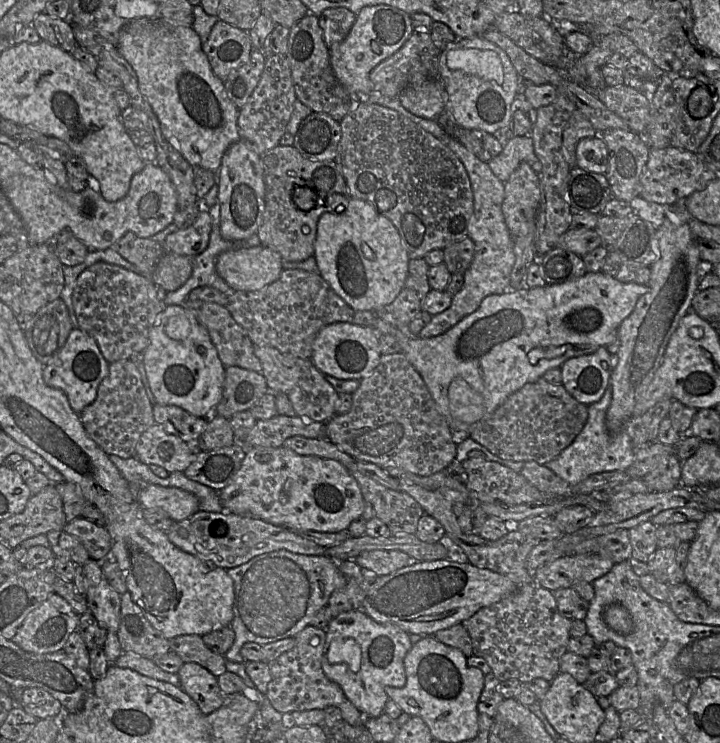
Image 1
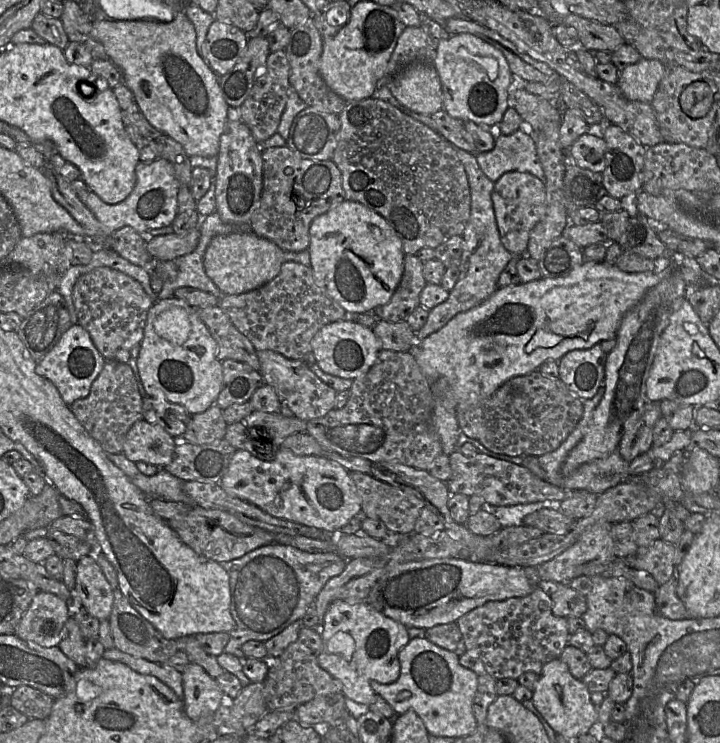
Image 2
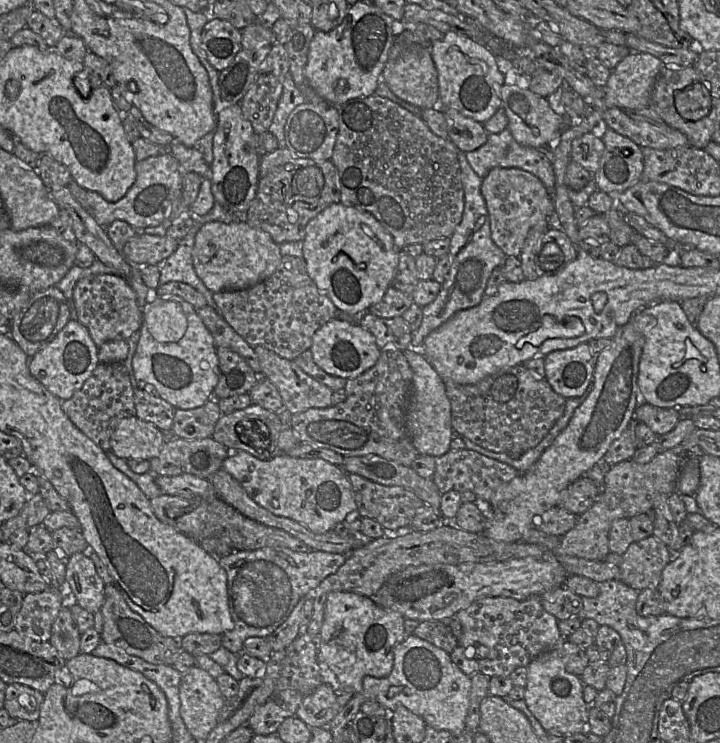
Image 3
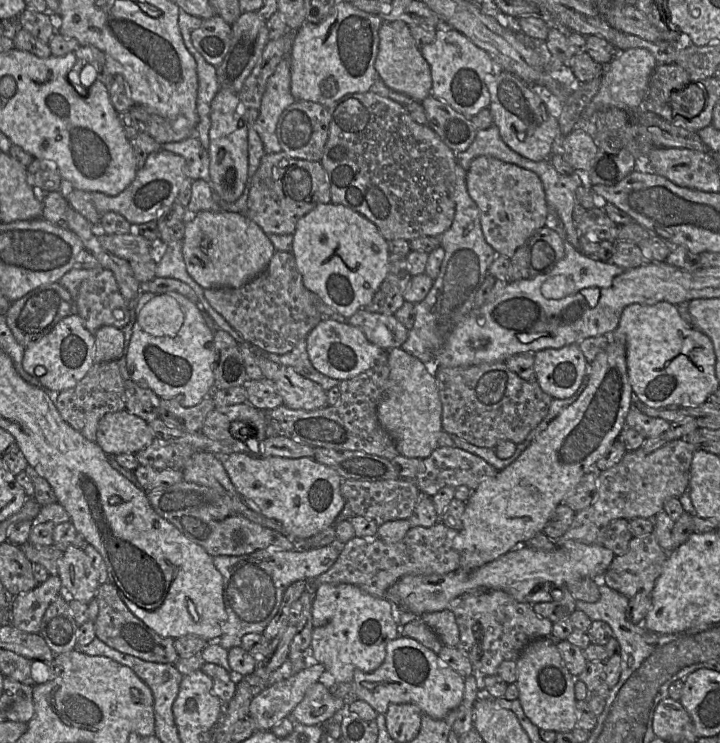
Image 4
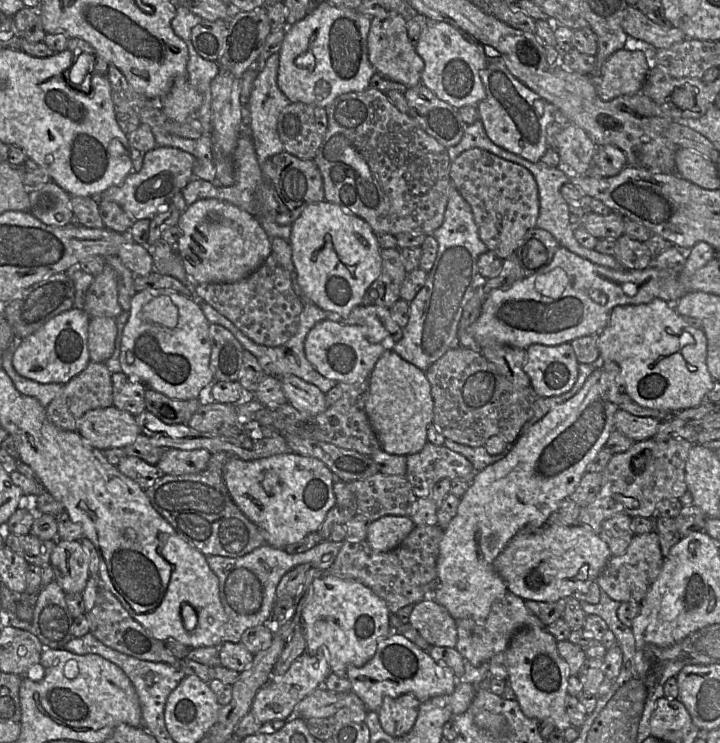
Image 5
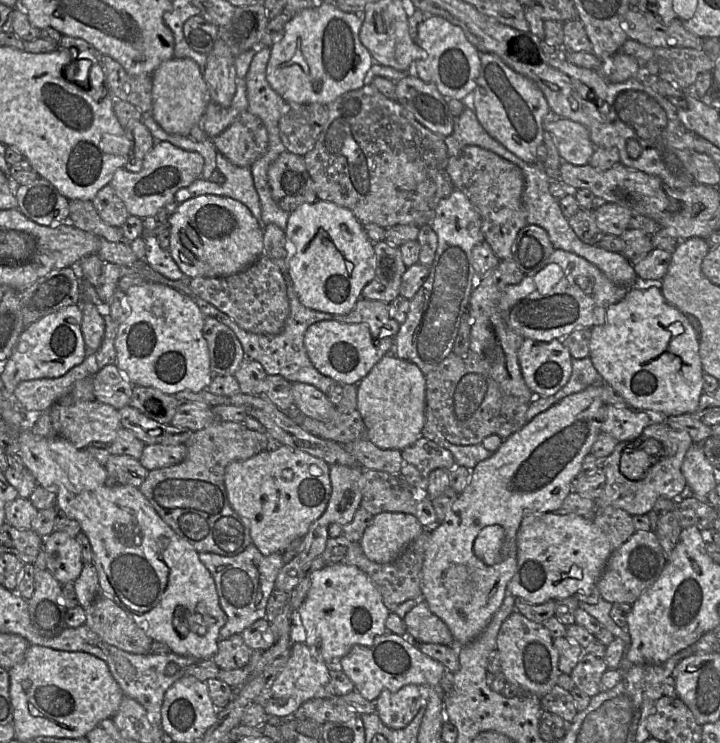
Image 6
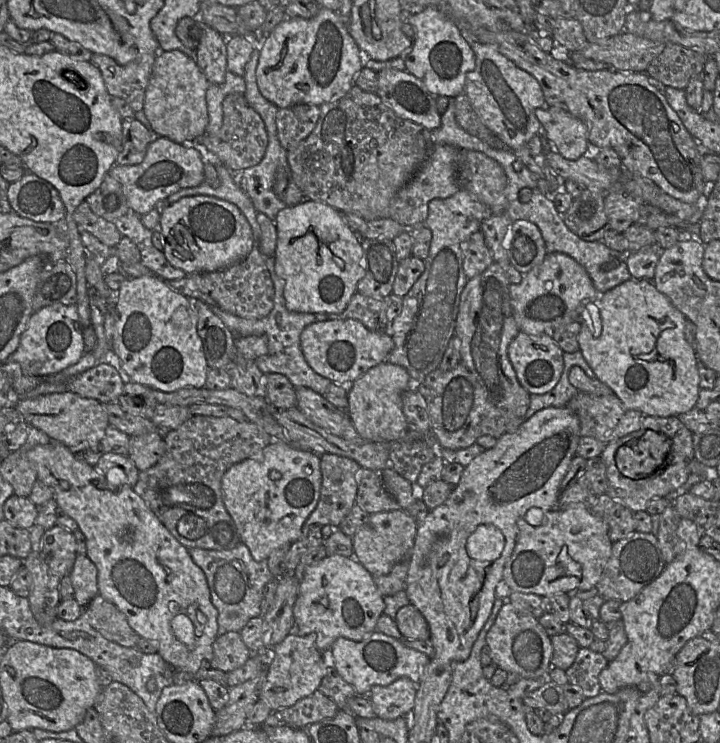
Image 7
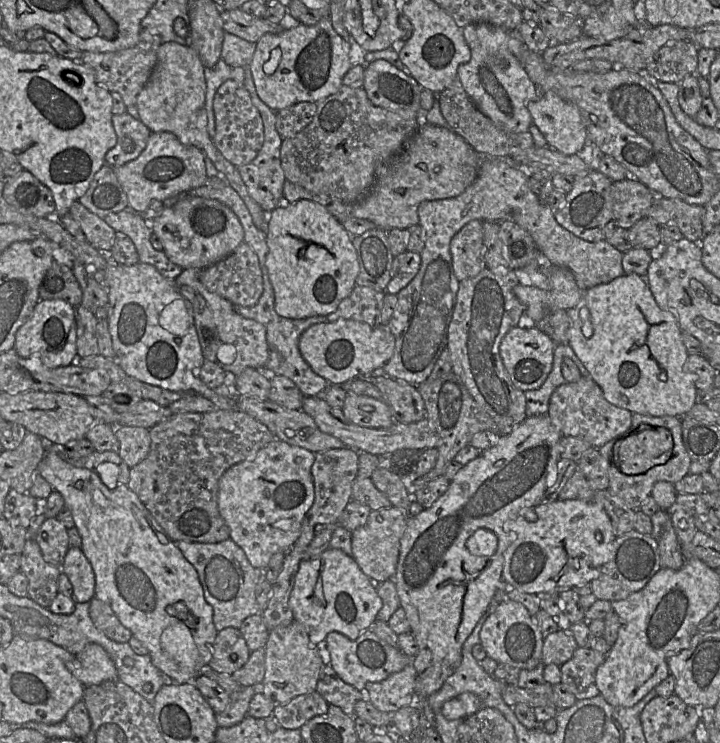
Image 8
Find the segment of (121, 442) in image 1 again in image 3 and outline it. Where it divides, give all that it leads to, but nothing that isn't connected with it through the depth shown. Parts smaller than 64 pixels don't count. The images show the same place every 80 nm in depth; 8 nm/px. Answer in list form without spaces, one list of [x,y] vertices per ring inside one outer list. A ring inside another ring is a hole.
[[[99,363],[83,386],[71,398],[61,402],[61,407],[71,422],[107,453],[111,450],[110,438],[118,423],[123,418],[135,416],[133,393],[129,374],[122,363]]]

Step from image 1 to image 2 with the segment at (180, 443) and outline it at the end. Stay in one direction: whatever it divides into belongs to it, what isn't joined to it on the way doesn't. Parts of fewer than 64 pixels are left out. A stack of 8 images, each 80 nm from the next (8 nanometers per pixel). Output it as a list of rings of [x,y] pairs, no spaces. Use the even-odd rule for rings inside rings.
[[[138,420],[126,434],[122,454],[132,462],[142,461],[161,469],[171,462],[178,440],[161,426]]]

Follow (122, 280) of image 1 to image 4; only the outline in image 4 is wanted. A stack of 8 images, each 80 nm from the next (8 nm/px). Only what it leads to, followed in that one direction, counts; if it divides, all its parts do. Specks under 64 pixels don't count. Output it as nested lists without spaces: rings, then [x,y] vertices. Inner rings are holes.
[[[106,268],[80,284],[76,304],[78,315],[93,335],[102,326],[122,330],[130,321],[129,303],[121,295],[114,274]]]

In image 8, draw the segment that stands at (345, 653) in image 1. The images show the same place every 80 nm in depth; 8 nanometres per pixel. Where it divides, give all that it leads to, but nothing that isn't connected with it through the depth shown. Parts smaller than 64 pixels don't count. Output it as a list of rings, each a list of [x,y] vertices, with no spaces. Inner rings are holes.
[[[329,547],[317,558],[300,562],[289,598],[293,618],[303,626],[310,641],[317,646],[320,642],[325,641],[330,632],[338,632],[350,640],[355,640],[364,631],[371,629],[383,605],[374,581],[377,580],[371,580],[360,569],[353,557],[348,556],[342,550]]]

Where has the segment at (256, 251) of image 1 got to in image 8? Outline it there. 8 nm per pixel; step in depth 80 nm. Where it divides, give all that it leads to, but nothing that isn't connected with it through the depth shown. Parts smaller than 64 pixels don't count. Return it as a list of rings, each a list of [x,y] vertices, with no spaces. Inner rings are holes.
[[[191,197],[181,200],[163,210],[149,223],[152,232],[156,234],[164,246],[163,252],[168,259],[185,268],[204,269],[225,258],[240,245],[244,238],[243,227],[236,214],[226,205],[217,200],[202,197]]]

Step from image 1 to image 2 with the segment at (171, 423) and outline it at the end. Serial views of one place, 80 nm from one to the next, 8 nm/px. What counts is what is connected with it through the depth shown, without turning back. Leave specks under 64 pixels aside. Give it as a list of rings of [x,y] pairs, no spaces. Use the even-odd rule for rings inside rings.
[[[153,397],[142,399],[142,420],[161,426],[174,438],[183,435],[190,418],[191,415],[179,404]]]

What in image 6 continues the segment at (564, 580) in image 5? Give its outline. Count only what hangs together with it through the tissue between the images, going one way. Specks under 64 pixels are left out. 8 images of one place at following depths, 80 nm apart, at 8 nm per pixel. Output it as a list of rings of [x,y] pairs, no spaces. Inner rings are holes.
[[[525,514],[516,536],[516,570],[507,593],[541,604],[590,590],[601,576],[613,548],[591,520],[576,514]]]

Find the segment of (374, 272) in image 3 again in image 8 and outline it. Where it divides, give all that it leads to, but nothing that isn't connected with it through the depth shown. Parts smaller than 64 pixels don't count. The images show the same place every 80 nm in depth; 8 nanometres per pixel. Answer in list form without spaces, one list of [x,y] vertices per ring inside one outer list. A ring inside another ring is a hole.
[[[313,201],[282,202],[267,214],[266,268],[274,290],[275,311],[291,319],[335,311],[356,285],[359,273],[353,236],[324,206]]]

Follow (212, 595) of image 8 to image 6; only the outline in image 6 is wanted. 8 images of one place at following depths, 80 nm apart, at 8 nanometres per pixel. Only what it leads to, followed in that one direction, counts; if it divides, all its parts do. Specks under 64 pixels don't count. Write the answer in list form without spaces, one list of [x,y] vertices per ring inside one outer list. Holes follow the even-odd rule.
[[[250,544],[235,556],[201,552],[199,559],[215,581],[220,606],[227,616],[227,621],[219,632],[219,640],[241,634],[255,621],[265,619],[268,599],[275,589],[277,575],[285,565],[280,553],[266,556],[254,544]]]

